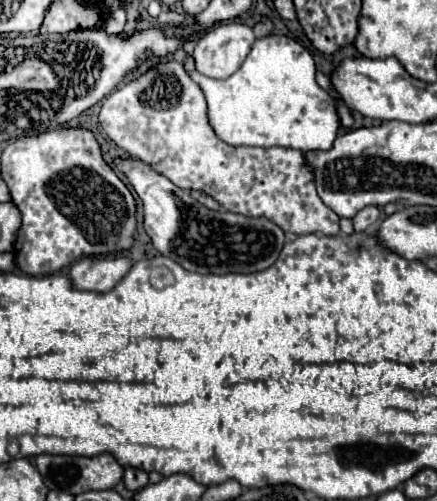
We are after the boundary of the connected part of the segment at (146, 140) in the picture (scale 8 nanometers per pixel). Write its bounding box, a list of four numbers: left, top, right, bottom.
[100,59,340,235]

